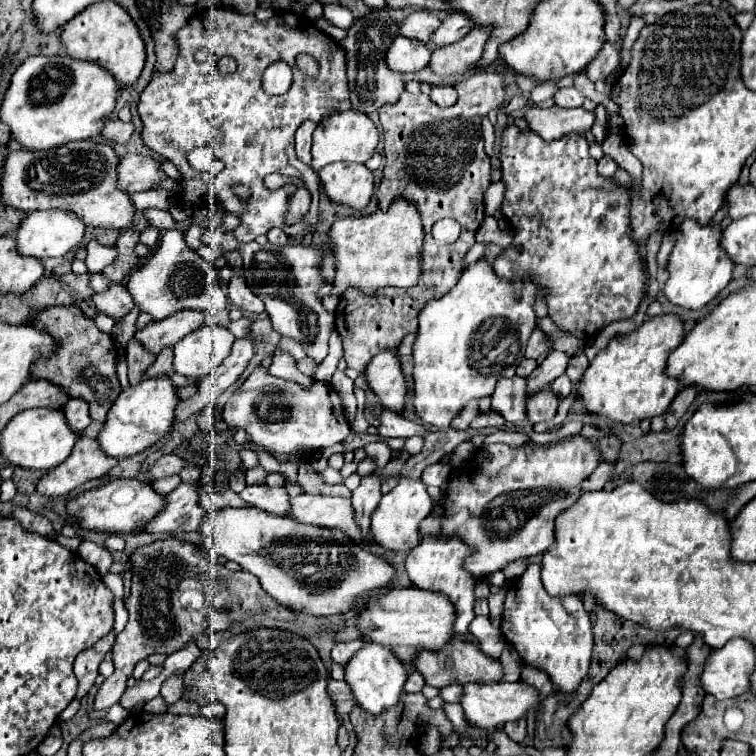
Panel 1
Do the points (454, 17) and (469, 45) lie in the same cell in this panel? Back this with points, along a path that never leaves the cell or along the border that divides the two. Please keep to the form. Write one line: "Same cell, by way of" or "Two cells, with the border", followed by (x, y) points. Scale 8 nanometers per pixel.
Two cells, with the border (433, 49), (458, 42), (458, 40), (467, 36), (468, 32), (471, 32), (477, 25)

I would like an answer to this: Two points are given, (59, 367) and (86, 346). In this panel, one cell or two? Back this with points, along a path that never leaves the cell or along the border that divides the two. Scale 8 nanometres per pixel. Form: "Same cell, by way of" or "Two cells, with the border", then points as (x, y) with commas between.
Same cell, by way of (66, 357)

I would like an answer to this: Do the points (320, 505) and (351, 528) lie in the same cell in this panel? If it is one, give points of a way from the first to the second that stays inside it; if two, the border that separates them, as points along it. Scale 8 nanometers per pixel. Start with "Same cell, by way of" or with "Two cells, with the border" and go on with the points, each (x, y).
Same cell, by way of (337, 516)

